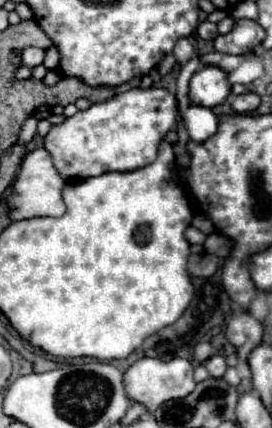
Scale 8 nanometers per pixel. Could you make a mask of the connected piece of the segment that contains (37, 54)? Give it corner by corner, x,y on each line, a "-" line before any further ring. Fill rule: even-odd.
25,48
19,52
21,66
27,66
27,68
39,66
43,62
43,56
45,56
45,50
41,50
41,48

